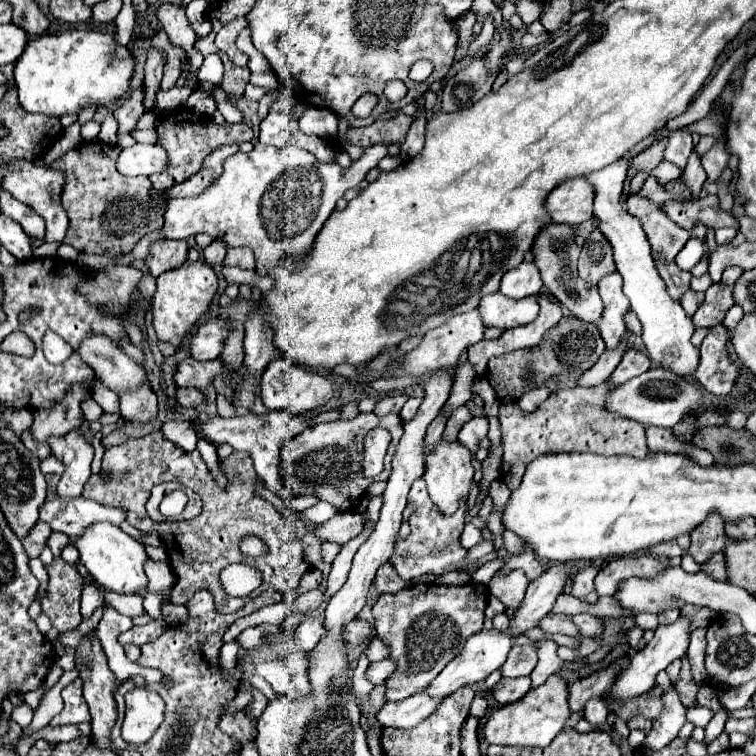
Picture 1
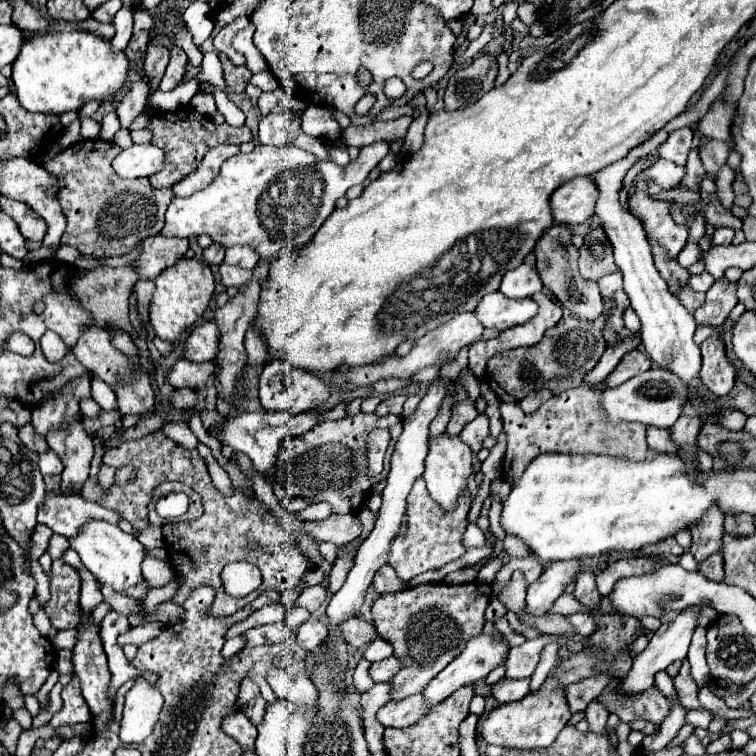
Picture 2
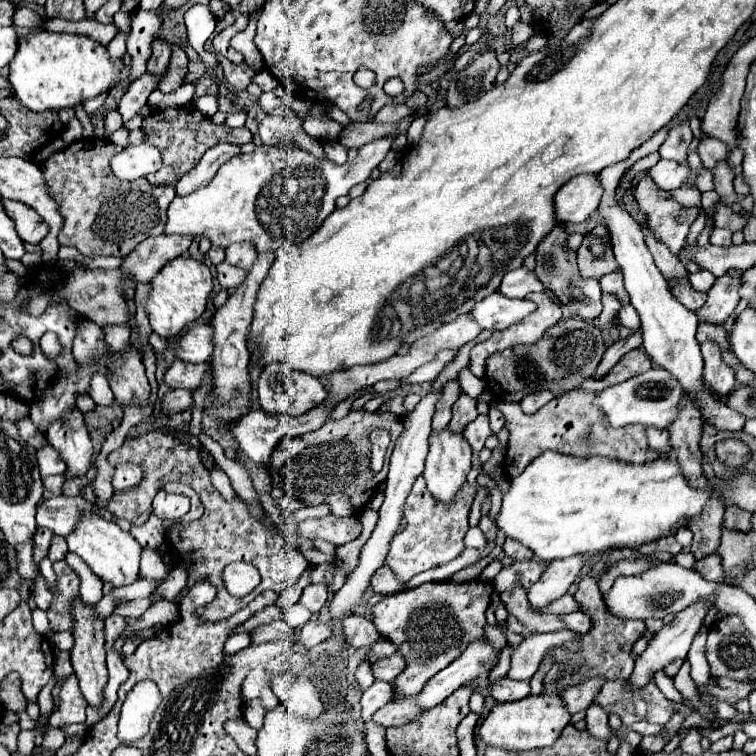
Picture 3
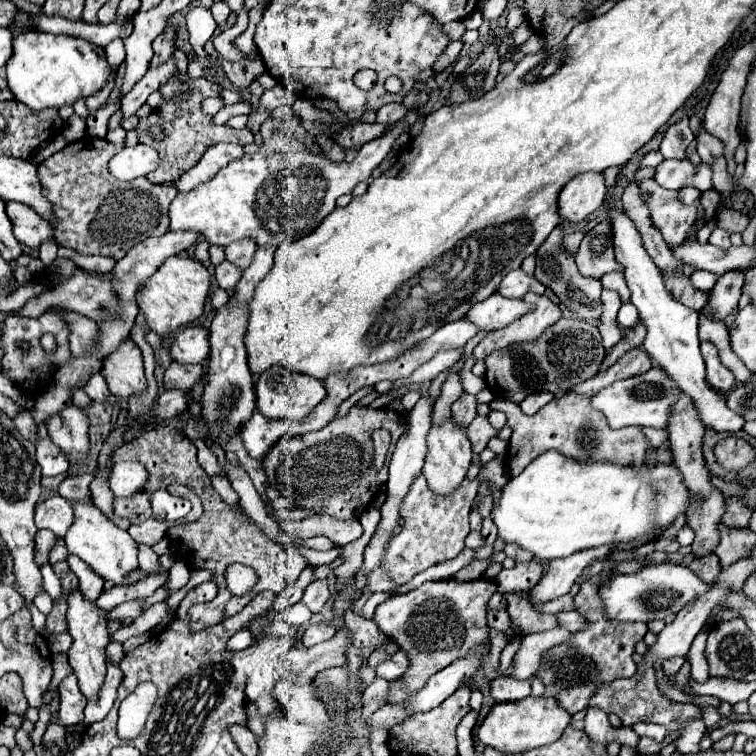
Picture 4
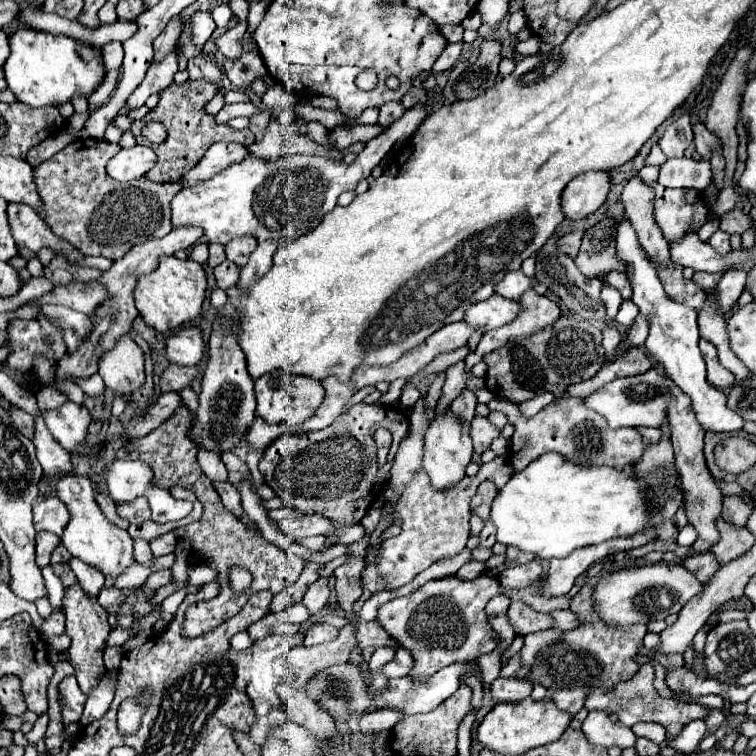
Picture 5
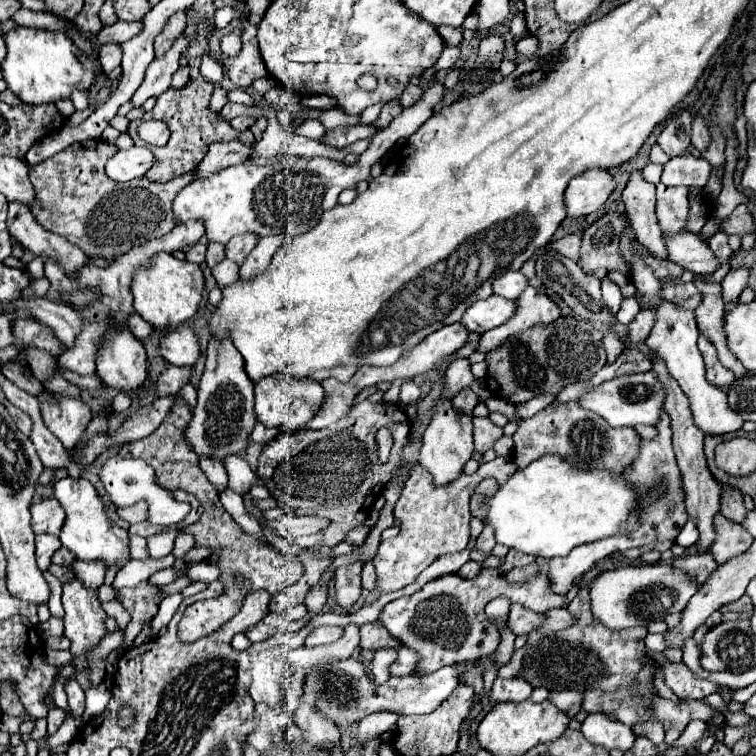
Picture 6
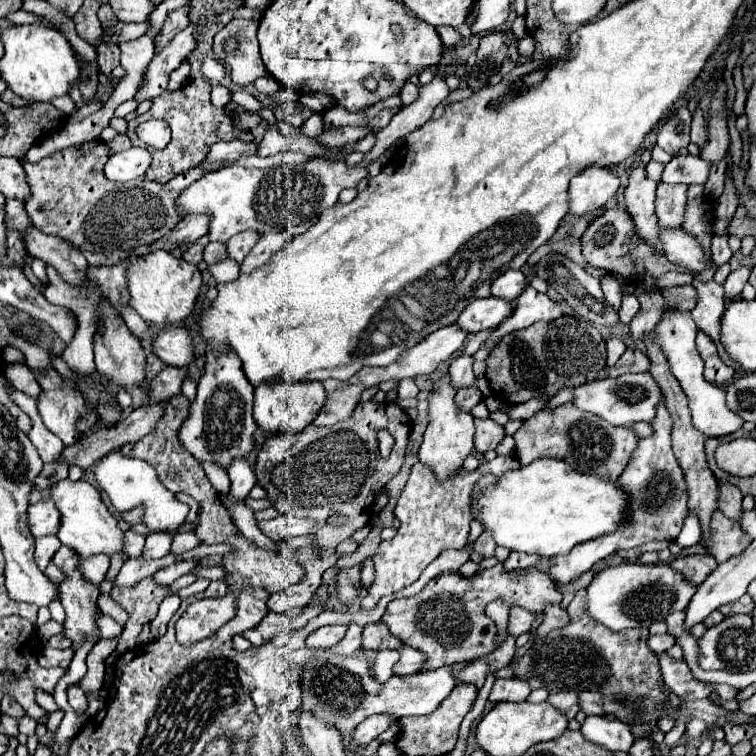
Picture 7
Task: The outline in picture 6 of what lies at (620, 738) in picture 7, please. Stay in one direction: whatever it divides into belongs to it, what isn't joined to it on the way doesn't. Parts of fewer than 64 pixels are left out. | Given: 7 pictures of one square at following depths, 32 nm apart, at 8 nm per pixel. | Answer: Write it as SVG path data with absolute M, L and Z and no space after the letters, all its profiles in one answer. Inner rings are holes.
M603 713L588 714L580 730L588 742L604 746L608 750L612 748L630 750L636 740L634 732L628 726L624 726L622 722L612 722L609 716Z

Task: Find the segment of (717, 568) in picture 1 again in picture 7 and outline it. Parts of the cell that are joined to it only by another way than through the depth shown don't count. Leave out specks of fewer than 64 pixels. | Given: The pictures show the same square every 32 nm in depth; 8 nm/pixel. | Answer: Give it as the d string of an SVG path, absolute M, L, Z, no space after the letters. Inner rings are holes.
M696 554L696 556L678 556L676 560L670 562L670 566L674 570L682 572L692 584L700 586L718 564L710 554L702 554L702 556Z

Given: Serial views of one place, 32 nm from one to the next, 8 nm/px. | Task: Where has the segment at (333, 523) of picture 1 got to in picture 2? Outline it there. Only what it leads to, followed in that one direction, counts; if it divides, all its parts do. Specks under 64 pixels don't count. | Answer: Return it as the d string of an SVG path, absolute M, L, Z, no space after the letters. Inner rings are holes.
M356 512L350 514L332 514L322 522L304 522L302 532L310 534L316 540L334 542L344 546L362 534L362 522Z

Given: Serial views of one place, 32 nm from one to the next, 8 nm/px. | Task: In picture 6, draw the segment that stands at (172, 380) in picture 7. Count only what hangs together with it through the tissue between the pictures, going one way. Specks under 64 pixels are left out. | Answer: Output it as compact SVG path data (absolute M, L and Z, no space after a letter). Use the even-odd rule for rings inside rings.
M168 366L168 370L164 370L158 376L156 382L156 392L158 396L168 396L168 394L178 394L182 390L184 384L188 384L192 378L192 368L190 366Z

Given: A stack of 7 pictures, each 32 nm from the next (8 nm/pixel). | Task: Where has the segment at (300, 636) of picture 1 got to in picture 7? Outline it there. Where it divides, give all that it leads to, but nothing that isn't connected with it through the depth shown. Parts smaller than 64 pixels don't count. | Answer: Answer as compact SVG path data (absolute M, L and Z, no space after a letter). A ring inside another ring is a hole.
M322 626L306 638L308 648L326 648L336 644L346 634L346 626Z

